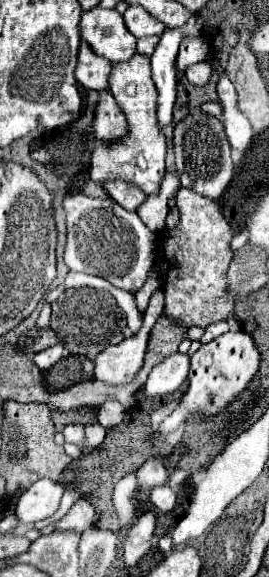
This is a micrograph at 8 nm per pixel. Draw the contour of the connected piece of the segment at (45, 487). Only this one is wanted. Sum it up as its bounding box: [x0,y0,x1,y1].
[16,479,62,523]

